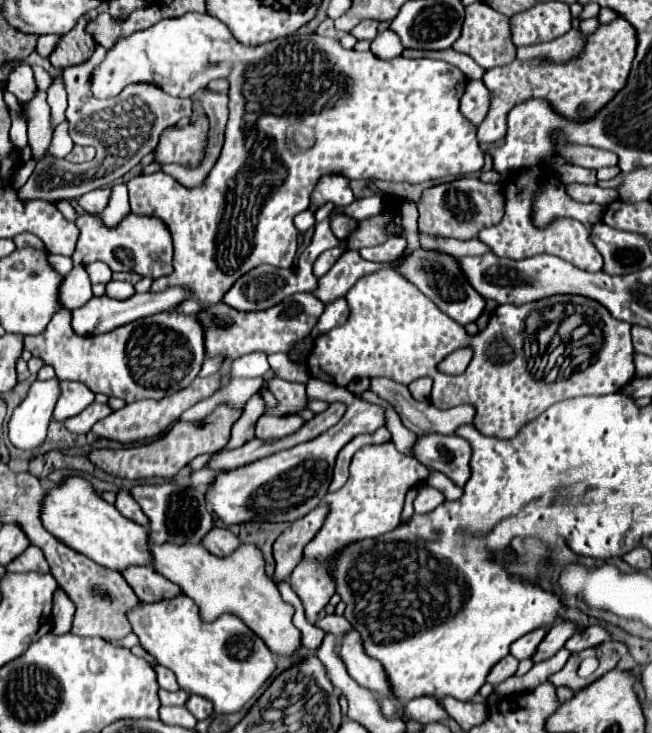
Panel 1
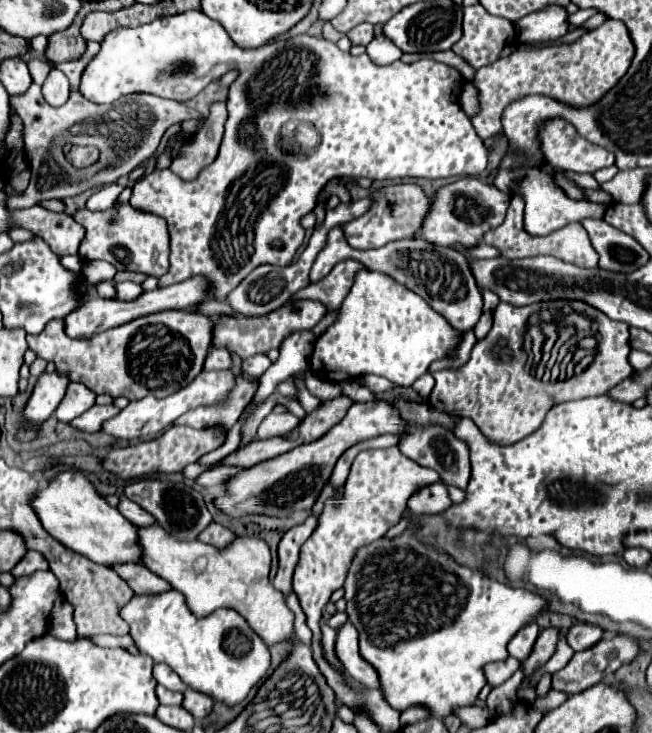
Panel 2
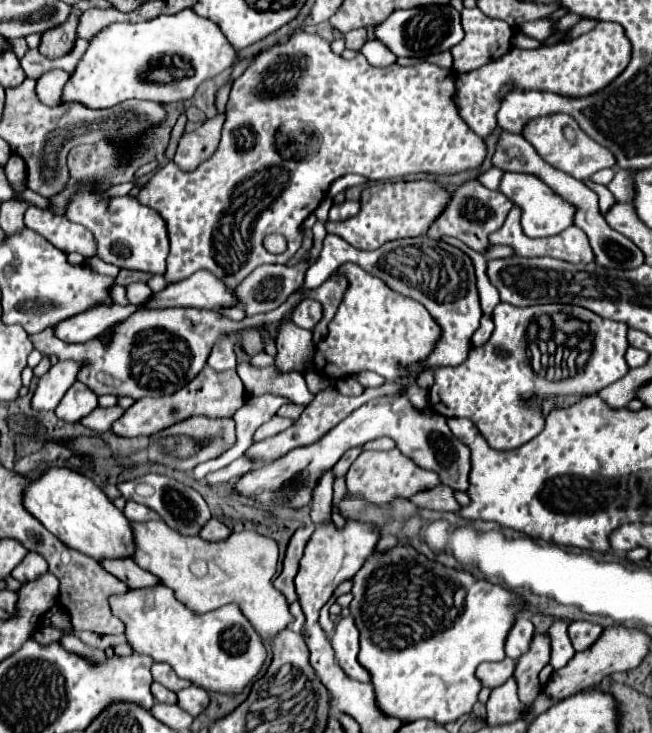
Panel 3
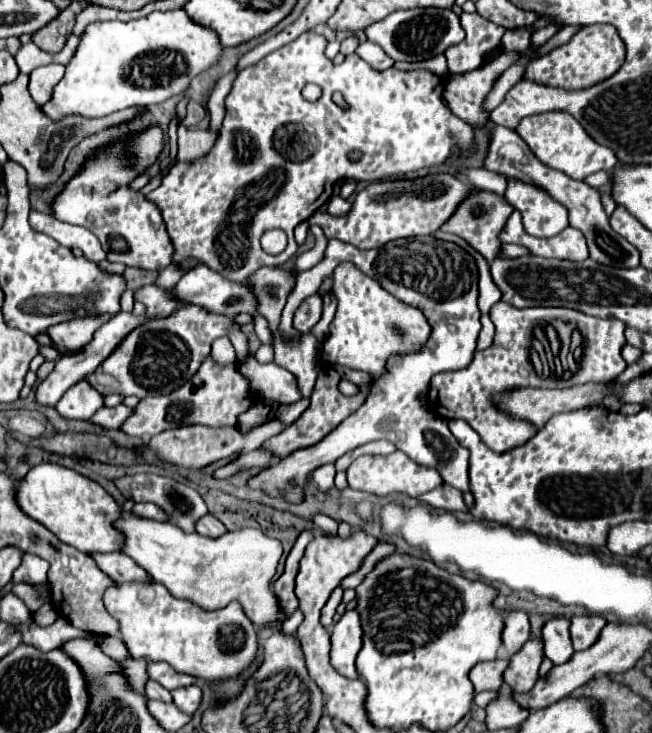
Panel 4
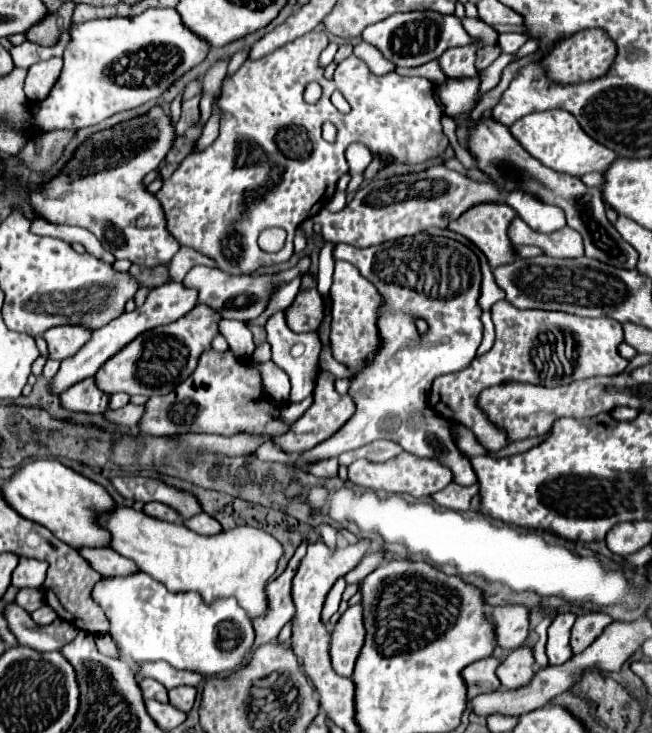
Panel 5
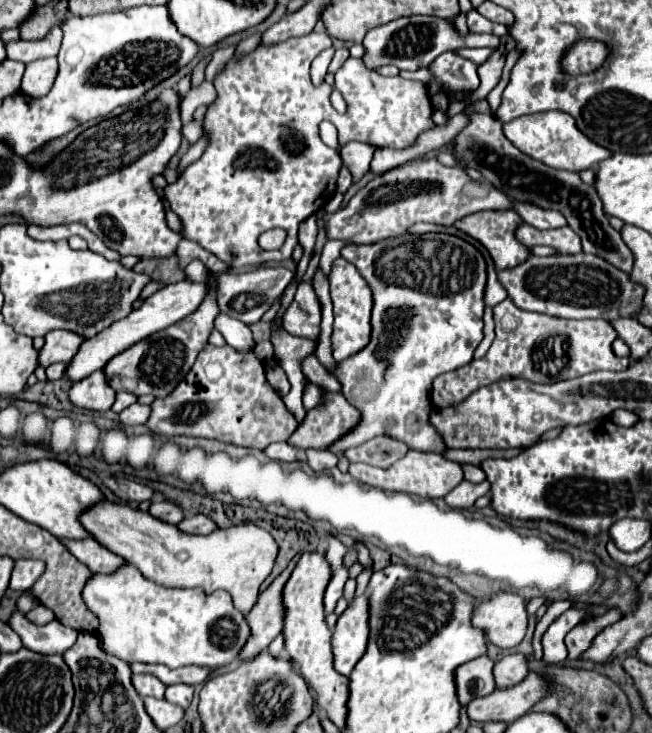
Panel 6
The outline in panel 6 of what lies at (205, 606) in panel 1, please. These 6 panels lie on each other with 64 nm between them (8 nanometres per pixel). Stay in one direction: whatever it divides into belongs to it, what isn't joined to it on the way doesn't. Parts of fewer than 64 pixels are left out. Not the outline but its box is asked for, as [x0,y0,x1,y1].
[78,500,278,614]

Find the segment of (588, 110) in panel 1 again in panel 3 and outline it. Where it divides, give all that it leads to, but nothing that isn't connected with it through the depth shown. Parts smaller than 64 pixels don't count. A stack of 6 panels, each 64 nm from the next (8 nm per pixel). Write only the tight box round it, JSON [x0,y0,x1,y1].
[454,22,632,136]

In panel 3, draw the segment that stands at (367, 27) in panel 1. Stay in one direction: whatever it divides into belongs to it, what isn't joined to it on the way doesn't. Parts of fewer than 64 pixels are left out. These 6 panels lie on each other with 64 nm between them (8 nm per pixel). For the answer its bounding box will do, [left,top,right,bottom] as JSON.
[344,28,366,50]

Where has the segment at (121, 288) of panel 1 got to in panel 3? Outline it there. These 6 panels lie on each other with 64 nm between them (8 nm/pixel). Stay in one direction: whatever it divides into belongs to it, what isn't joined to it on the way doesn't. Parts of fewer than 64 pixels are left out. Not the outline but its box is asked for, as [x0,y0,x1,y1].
[126,284,152,304]

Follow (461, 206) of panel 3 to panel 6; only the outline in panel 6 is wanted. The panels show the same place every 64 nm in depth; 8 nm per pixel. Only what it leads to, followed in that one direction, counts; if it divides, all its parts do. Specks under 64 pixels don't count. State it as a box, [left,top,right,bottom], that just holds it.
[454,210,532,270]

